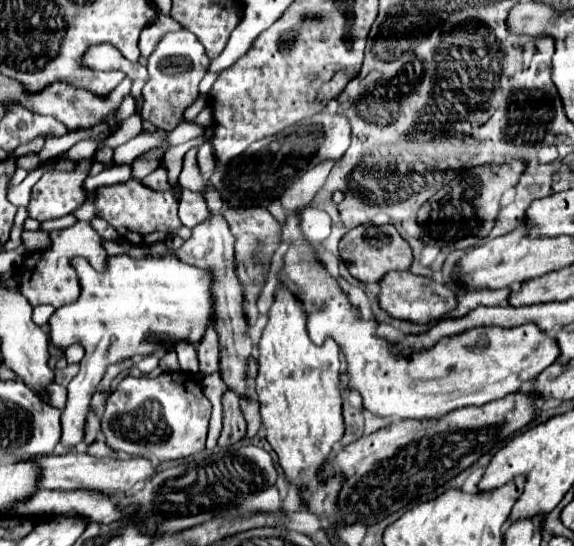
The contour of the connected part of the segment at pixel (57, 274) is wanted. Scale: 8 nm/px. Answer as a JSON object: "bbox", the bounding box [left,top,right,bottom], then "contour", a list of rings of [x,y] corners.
{"bbox":[20,222,124,308],"contour":[[[76,222],[70,228],[52,230],[50,232],[50,246],[46,250],[28,254],[24,258],[24,262],[20,264],[20,292],[28,298],[28,302],[32,306],[52,304],[54,308],[60,308],[64,304],[74,302],[80,294],[76,272],[70,266],[70,260],[74,256],[84,256],[90,260],[90,264],[96,270],[104,270],[106,268],[106,254],[122,254],[122,252],[124,252],[122,246],[118,246],[112,240],[102,238],[102,242],[100,242],[100,236],[92,230],[92,226],[88,222]]]}

